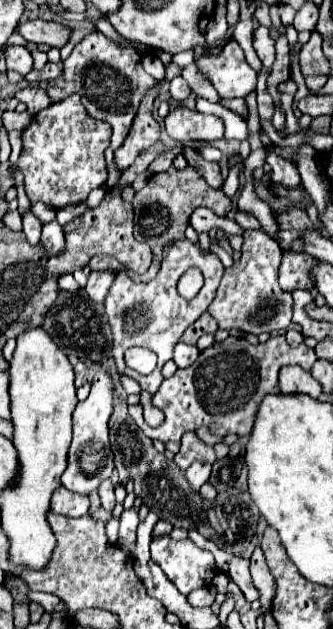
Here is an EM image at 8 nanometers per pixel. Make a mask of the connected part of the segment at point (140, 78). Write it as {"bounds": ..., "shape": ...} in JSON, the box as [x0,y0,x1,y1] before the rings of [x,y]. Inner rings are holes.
{"bounds":[46,32,158,150],"shape":[[[96,32],[74,46],[72,54],[64,62],[62,76],[50,80],[46,92],[52,102],[62,102],[70,94],[80,94],[88,114],[112,126],[112,148],[116,150],[124,142],[142,98],[156,82],[158,80],[154,76],[144,72],[142,56],[134,48],[120,48],[104,34]]]}

